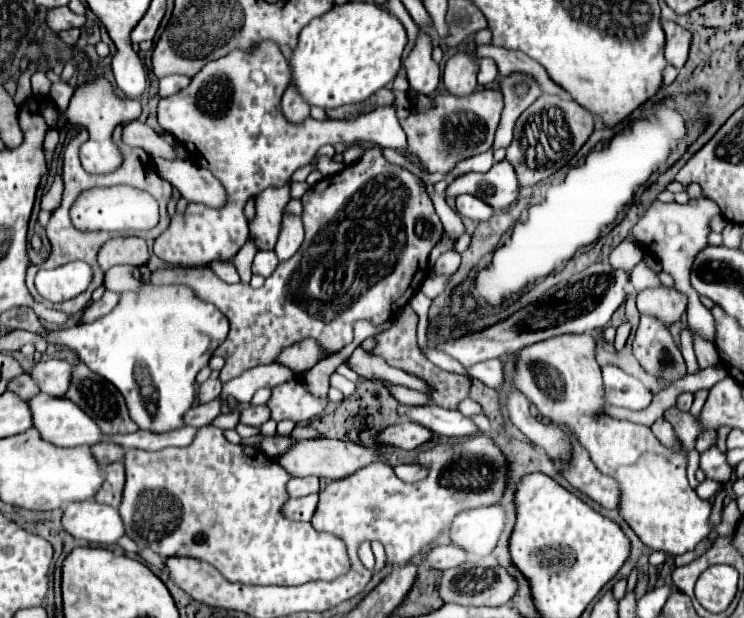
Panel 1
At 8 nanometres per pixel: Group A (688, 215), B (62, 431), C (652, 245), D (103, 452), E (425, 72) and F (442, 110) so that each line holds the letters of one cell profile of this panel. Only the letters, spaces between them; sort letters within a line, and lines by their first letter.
A C
B
D
E
F

